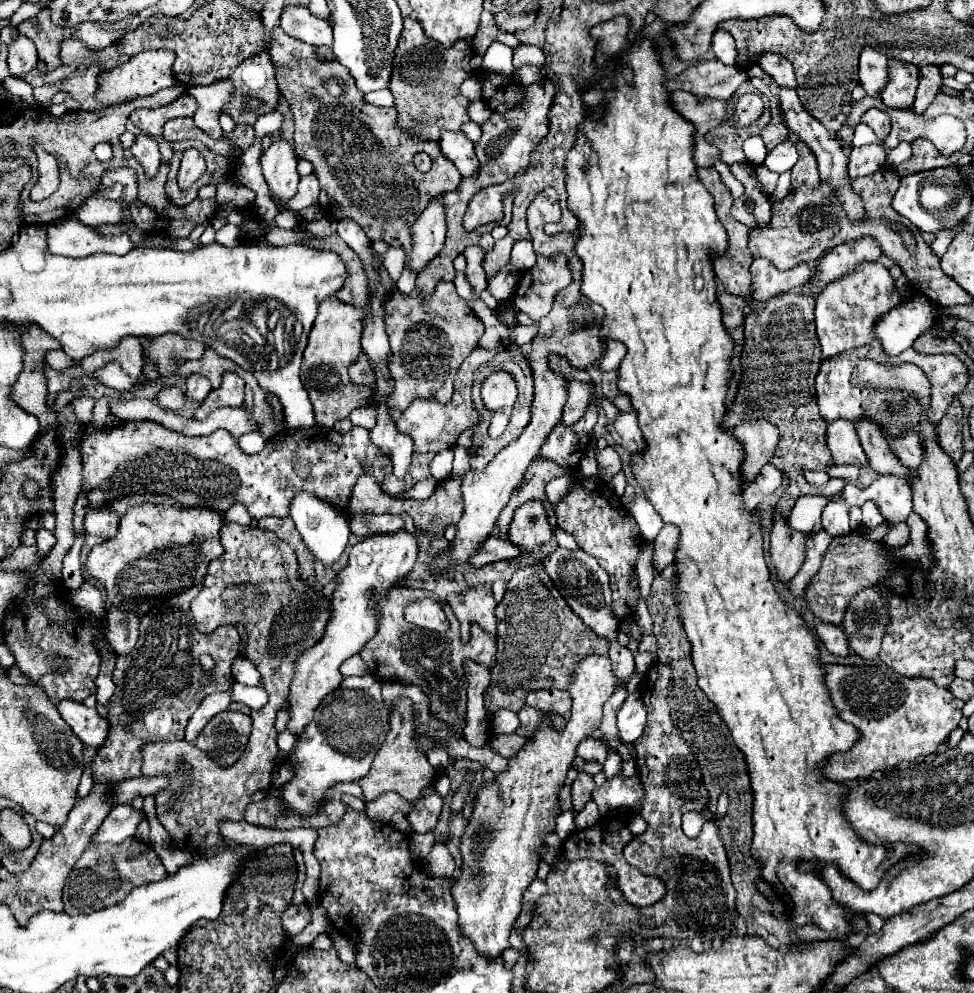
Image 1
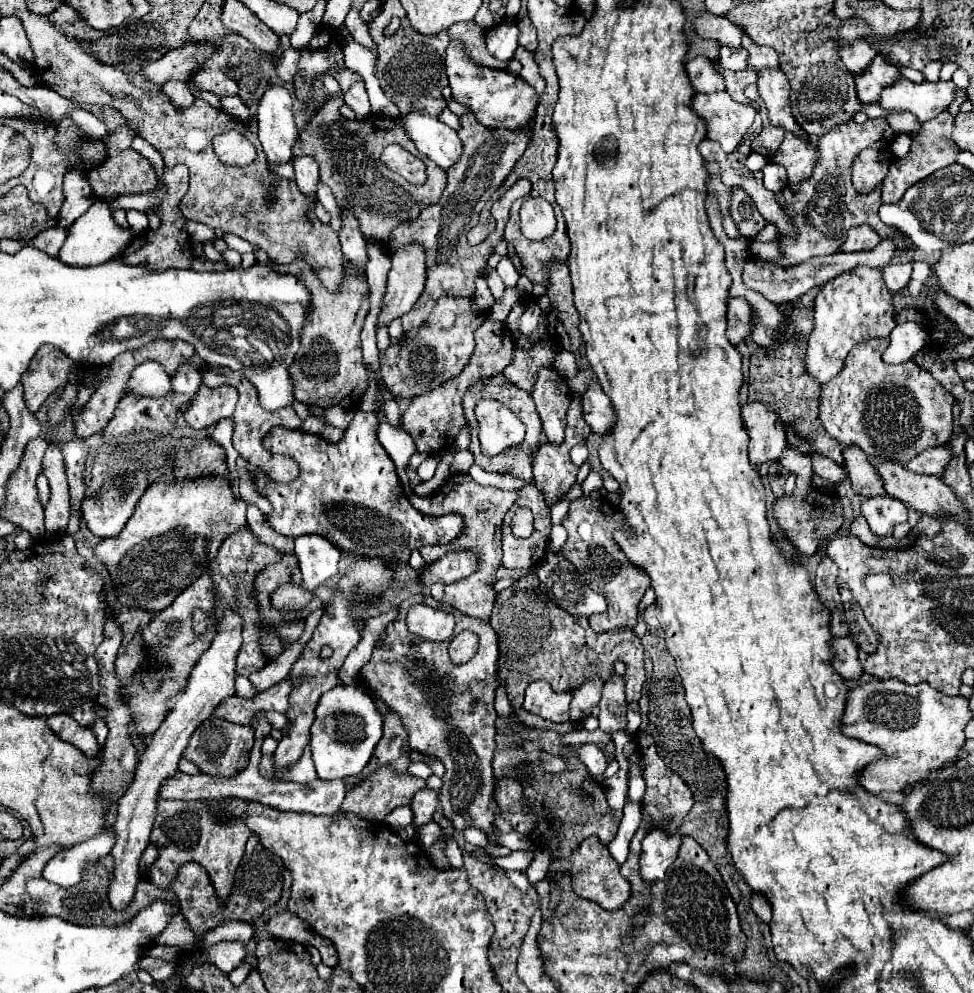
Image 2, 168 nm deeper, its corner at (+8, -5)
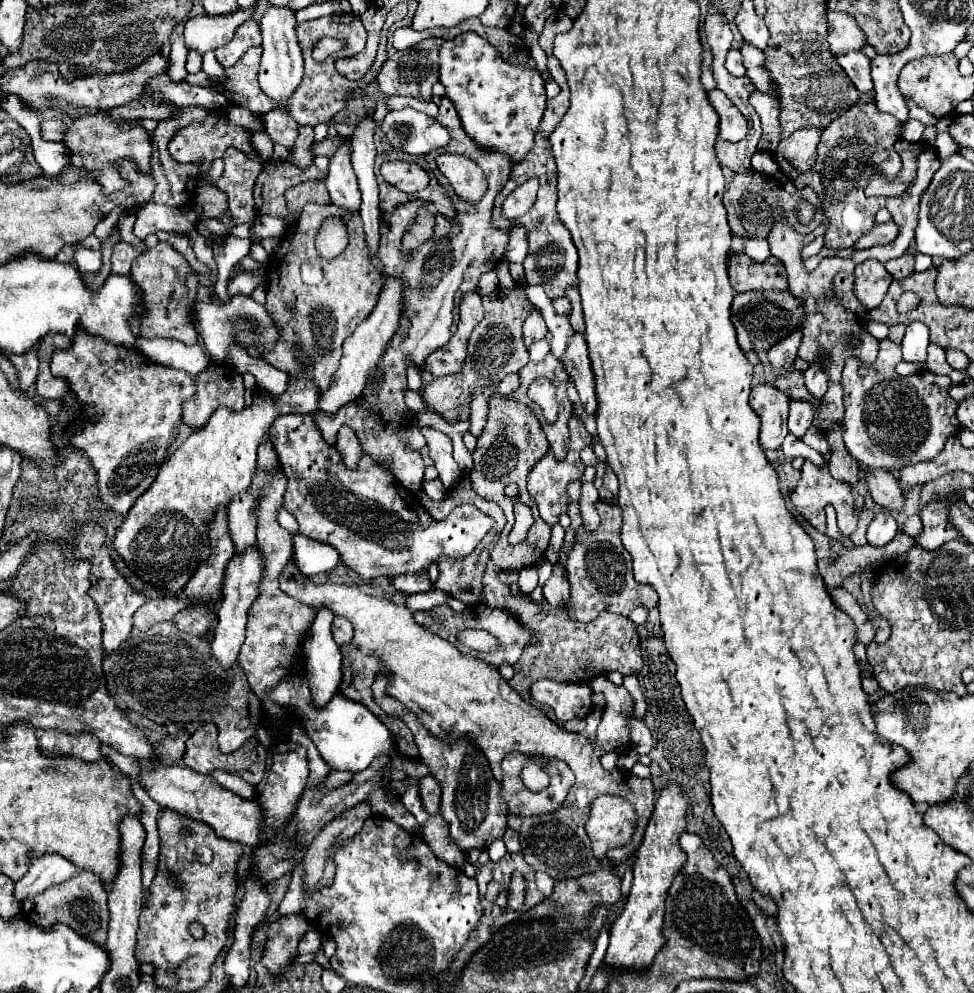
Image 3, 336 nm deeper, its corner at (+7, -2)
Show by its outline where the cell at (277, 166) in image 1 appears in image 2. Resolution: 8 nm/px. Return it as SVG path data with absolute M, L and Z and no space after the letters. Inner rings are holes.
M284 85L266 89L258 103L258 139L264 147L268 163L286 163L292 159L292 145L300 135L292 111L294 99Z

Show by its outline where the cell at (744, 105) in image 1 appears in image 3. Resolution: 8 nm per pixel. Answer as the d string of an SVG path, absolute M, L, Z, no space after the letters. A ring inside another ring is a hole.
M721 90L707 92L707 98L715 112L719 114L719 138L729 142L739 142L747 136L747 118L727 102L727 96Z

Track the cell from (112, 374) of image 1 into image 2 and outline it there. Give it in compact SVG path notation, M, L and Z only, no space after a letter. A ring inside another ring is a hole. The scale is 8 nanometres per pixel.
M158 363L138 365L128 381L128 391L142 397L162 397L170 389L170 375Z

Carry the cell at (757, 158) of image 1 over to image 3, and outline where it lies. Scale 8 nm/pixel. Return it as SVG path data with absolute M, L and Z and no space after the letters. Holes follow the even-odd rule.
M757 150L757 152L753 154L751 166L753 166L755 172L767 174L767 176L773 176L773 174L779 170L779 166L777 166L773 154L771 154L771 152L763 152L763 150Z

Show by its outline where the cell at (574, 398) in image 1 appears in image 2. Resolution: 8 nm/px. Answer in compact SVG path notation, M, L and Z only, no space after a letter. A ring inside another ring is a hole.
M542 367L536 375L536 385L530 393L536 403L536 411L544 423L544 433L550 443L560 445L564 441L566 427L566 411L572 401L568 383L558 371L550 367Z

